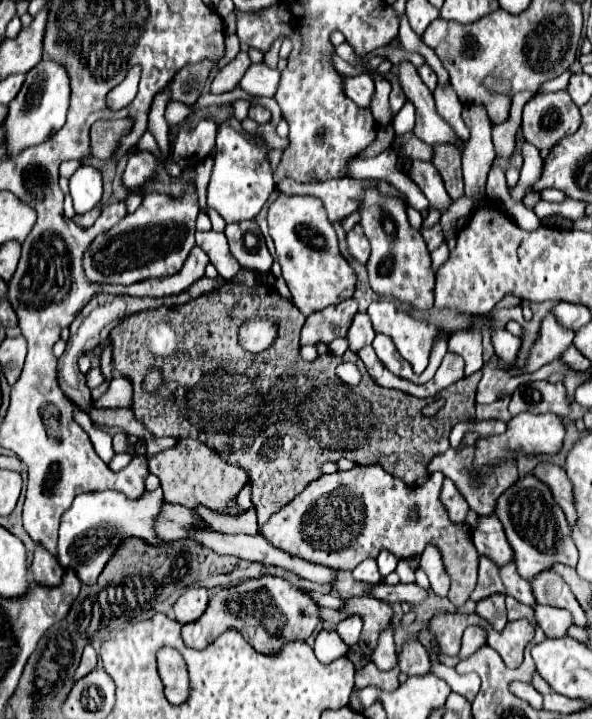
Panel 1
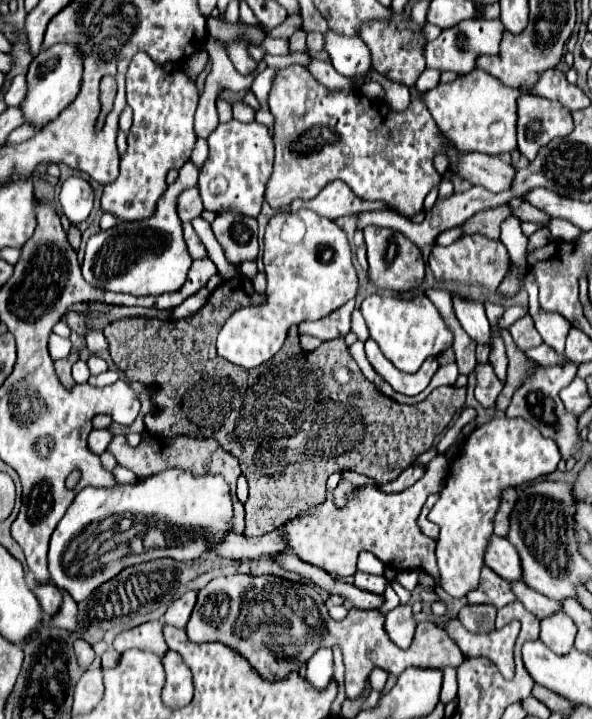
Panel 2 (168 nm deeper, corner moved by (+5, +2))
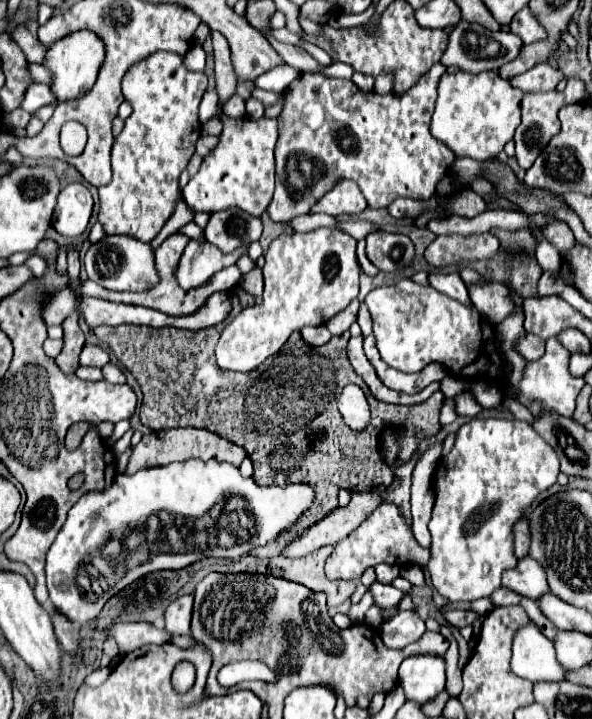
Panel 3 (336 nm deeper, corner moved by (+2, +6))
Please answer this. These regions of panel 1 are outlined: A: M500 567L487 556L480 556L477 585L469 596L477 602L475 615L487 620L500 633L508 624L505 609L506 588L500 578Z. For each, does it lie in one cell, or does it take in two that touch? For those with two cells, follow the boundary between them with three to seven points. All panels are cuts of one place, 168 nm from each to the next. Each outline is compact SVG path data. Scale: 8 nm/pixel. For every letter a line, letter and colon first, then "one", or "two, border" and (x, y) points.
A: two, border (504, 595), (489, 595), (477, 602)

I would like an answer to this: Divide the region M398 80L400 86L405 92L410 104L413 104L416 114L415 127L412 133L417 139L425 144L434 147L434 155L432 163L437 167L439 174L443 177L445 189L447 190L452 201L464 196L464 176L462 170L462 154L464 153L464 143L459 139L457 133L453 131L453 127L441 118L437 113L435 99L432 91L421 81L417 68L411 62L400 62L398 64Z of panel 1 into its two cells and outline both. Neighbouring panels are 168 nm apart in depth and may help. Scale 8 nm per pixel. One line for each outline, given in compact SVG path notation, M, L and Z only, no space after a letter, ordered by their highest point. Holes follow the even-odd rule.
M411 62L398 64L398 80L410 104L413 104L416 114L415 127L412 133L425 144L454 147L459 154L464 153L464 143L459 139L453 127L437 113L432 91L421 81L417 68Z
M436 146L432 163L443 177L445 189L452 201L464 196L462 154L459 154L454 147Z

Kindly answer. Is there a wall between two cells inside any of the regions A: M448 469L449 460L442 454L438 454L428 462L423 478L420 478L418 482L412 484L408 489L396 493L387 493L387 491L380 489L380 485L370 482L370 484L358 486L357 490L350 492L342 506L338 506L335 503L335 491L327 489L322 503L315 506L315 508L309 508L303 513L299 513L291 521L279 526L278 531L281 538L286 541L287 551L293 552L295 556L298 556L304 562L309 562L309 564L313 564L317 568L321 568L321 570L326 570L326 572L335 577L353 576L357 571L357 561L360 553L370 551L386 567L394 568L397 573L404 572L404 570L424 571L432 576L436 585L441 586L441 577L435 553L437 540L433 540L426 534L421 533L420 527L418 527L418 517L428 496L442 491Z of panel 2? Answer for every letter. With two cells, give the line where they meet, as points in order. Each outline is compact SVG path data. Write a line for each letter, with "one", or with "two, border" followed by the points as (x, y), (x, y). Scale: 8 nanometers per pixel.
A: one

